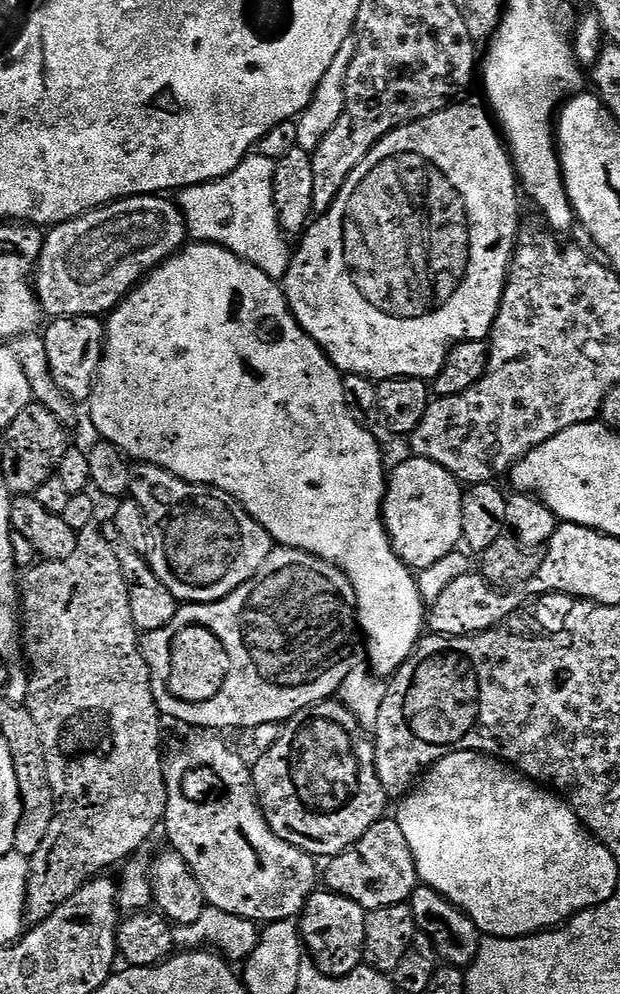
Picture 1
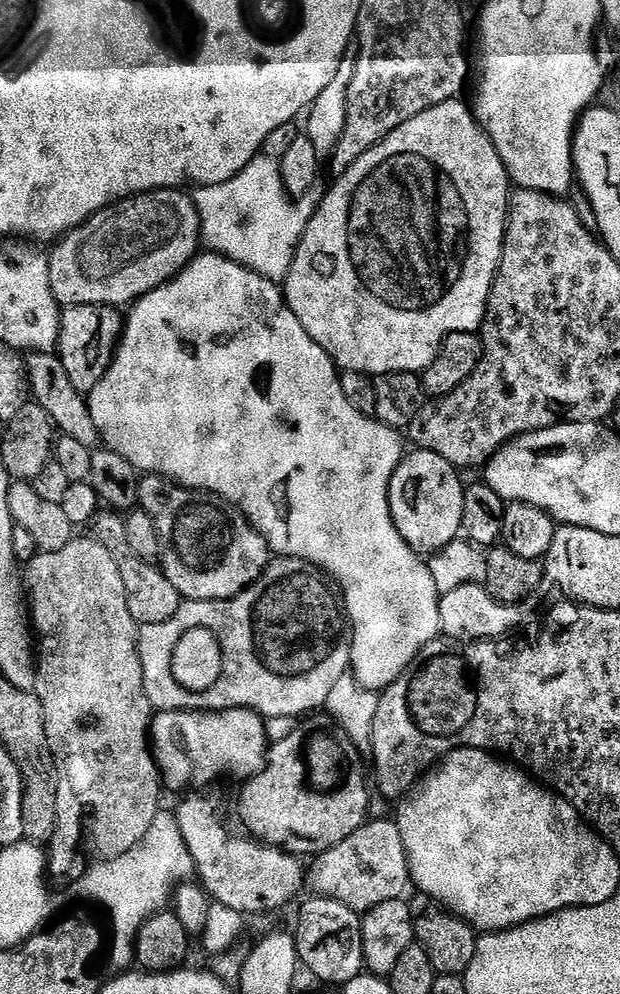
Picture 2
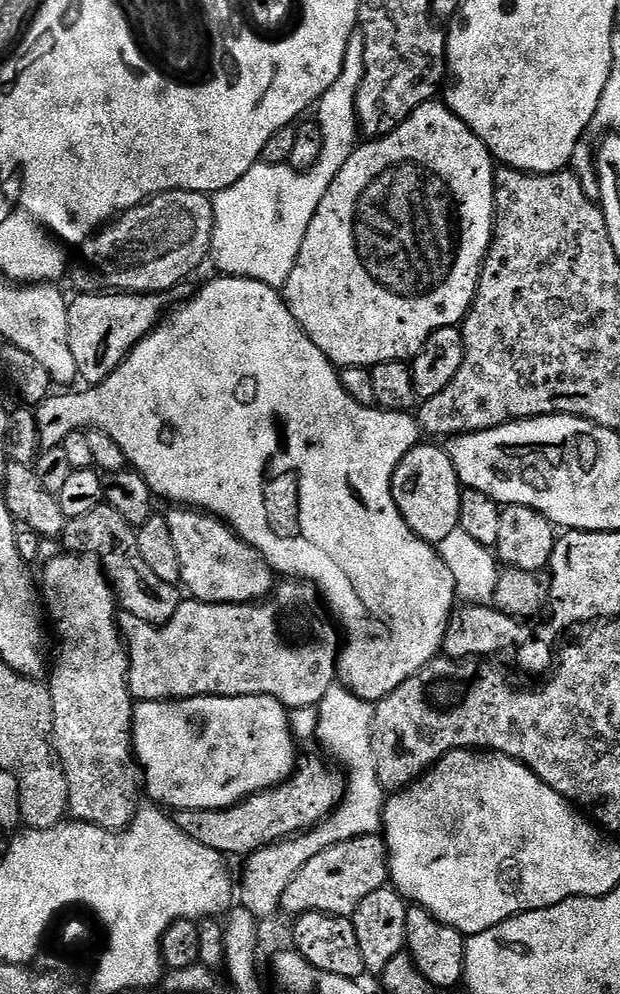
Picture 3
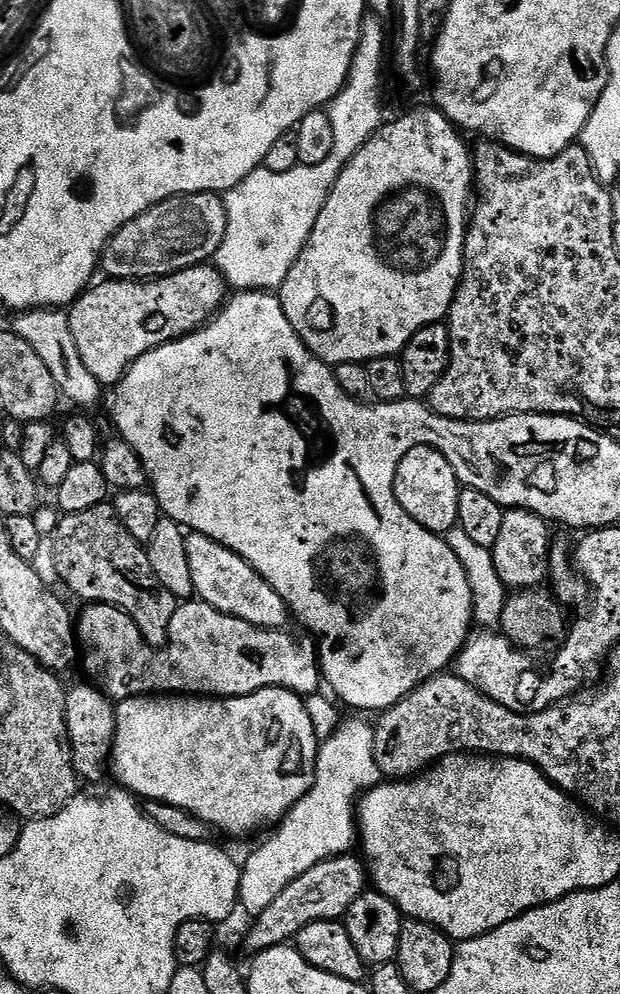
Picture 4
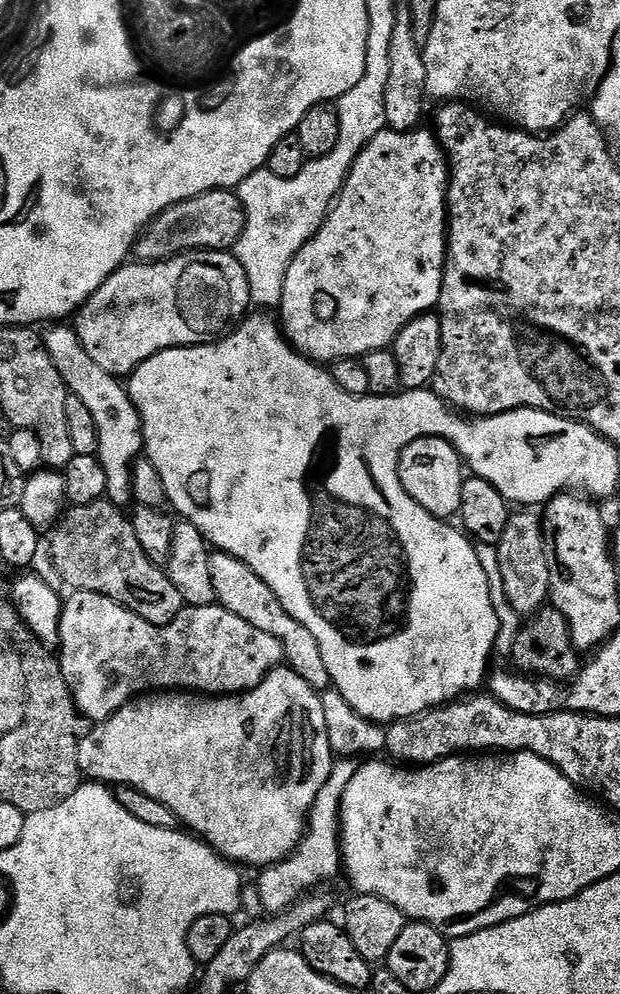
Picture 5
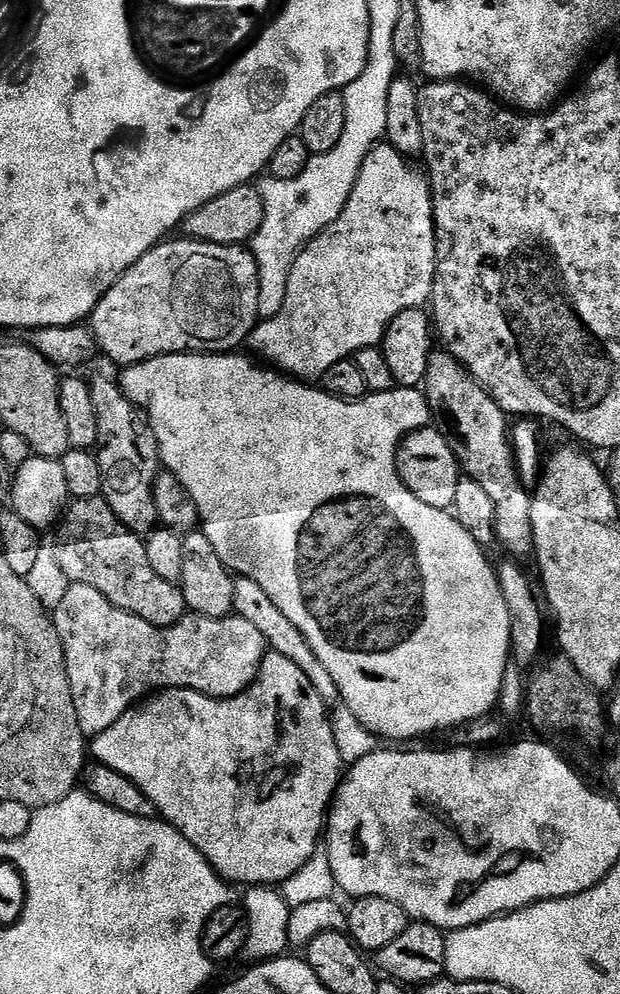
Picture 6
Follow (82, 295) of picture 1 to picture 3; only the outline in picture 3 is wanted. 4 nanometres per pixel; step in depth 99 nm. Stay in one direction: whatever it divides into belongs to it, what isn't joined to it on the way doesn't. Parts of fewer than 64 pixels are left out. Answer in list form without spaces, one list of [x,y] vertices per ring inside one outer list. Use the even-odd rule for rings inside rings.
[[[178,188],[175,192],[160,192],[153,196],[151,200],[134,206],[130,210],[121,212],[111,222],[104,225],[95,234],[88,237],[79,249],[81,264],[76,268],[76,284],[85,293],[91,294],[97,290],[115,290],[118,292],[135,292],[137,294],[168,294],[171,288],[176,288],[191,272],[196,272],[200,268],[203,260],[209,259],[212,251],[212,235],[214,234],[214,210],[212,209],[212,196],[203,192],[194,192],[187,188]]]

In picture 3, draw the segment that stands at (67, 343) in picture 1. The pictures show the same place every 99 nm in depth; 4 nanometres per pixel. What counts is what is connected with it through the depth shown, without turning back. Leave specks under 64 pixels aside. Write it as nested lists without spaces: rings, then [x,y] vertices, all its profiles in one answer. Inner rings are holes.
[[[97,290],[73,299],[68,306],[68,333],[79,379],[88,386],[101,384],[126,359],[133,346],[156,329],[165,315],[164,300],[160,294],[115,290]]]

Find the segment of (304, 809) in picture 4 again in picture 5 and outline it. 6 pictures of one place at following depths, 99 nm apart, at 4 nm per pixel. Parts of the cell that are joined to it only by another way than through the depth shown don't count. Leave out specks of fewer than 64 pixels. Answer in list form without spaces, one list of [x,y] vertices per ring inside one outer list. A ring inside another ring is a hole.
[[[340,758],[330,770],[330,778],[318,790],[318,798],[314,798],[314,806],[308,815],[308,826],[300,845],[284,860],[263,869],[259,873],[260,881],[256,884],[256,892],[260,895],[260,904],[265,913],[285,912],[296,900],[303,898],[307,892],[319,889],[327,880],[332,880],[342,872],[340,855],[340,807],[342,794],[346,794],[346,786],[350,786],[350,778],[354,778],[357,761],[352,758]]]

